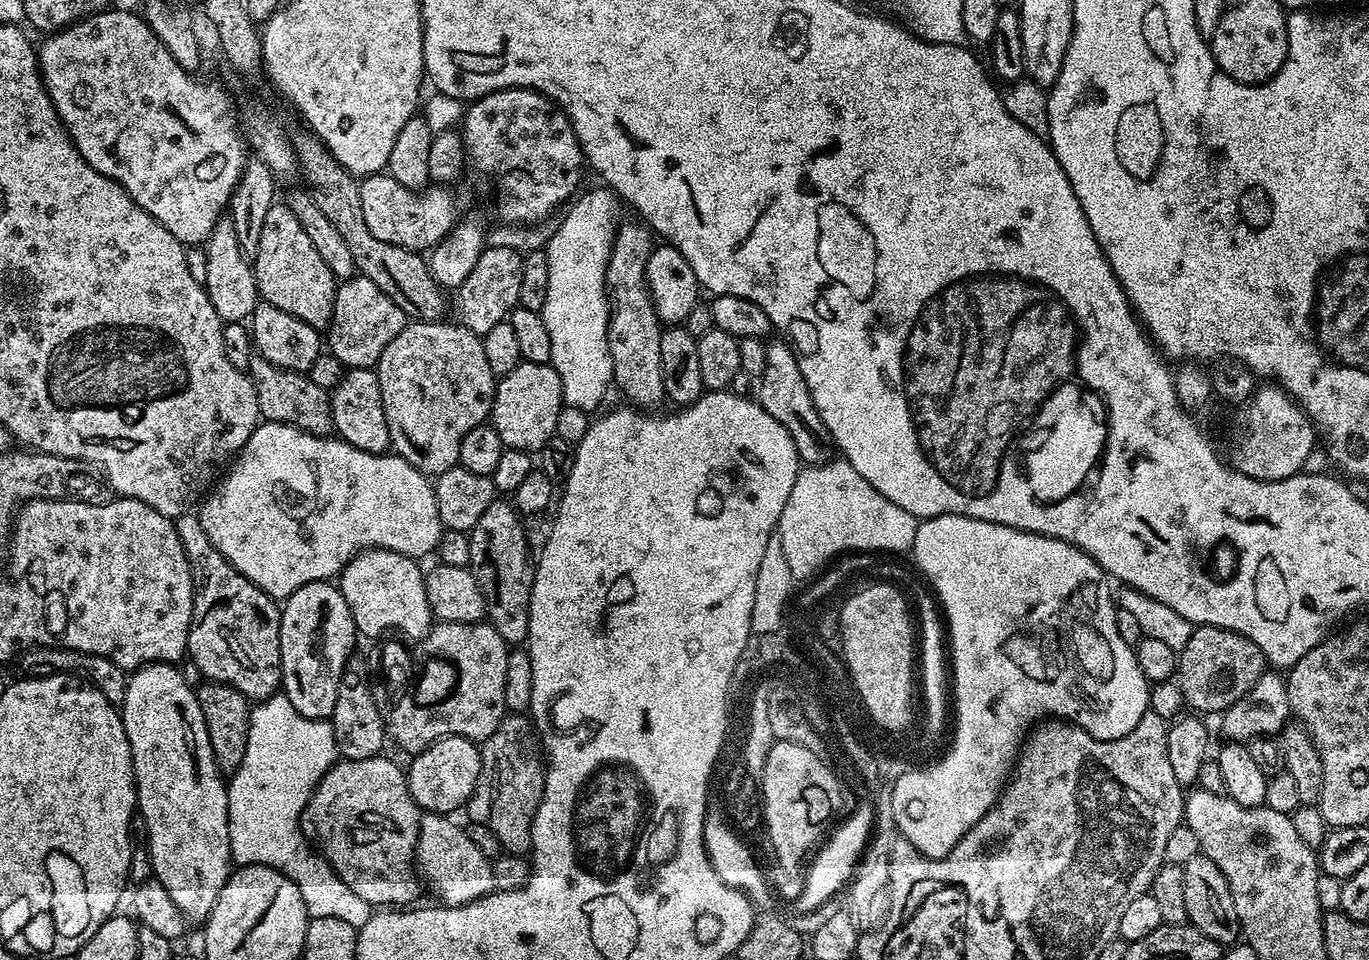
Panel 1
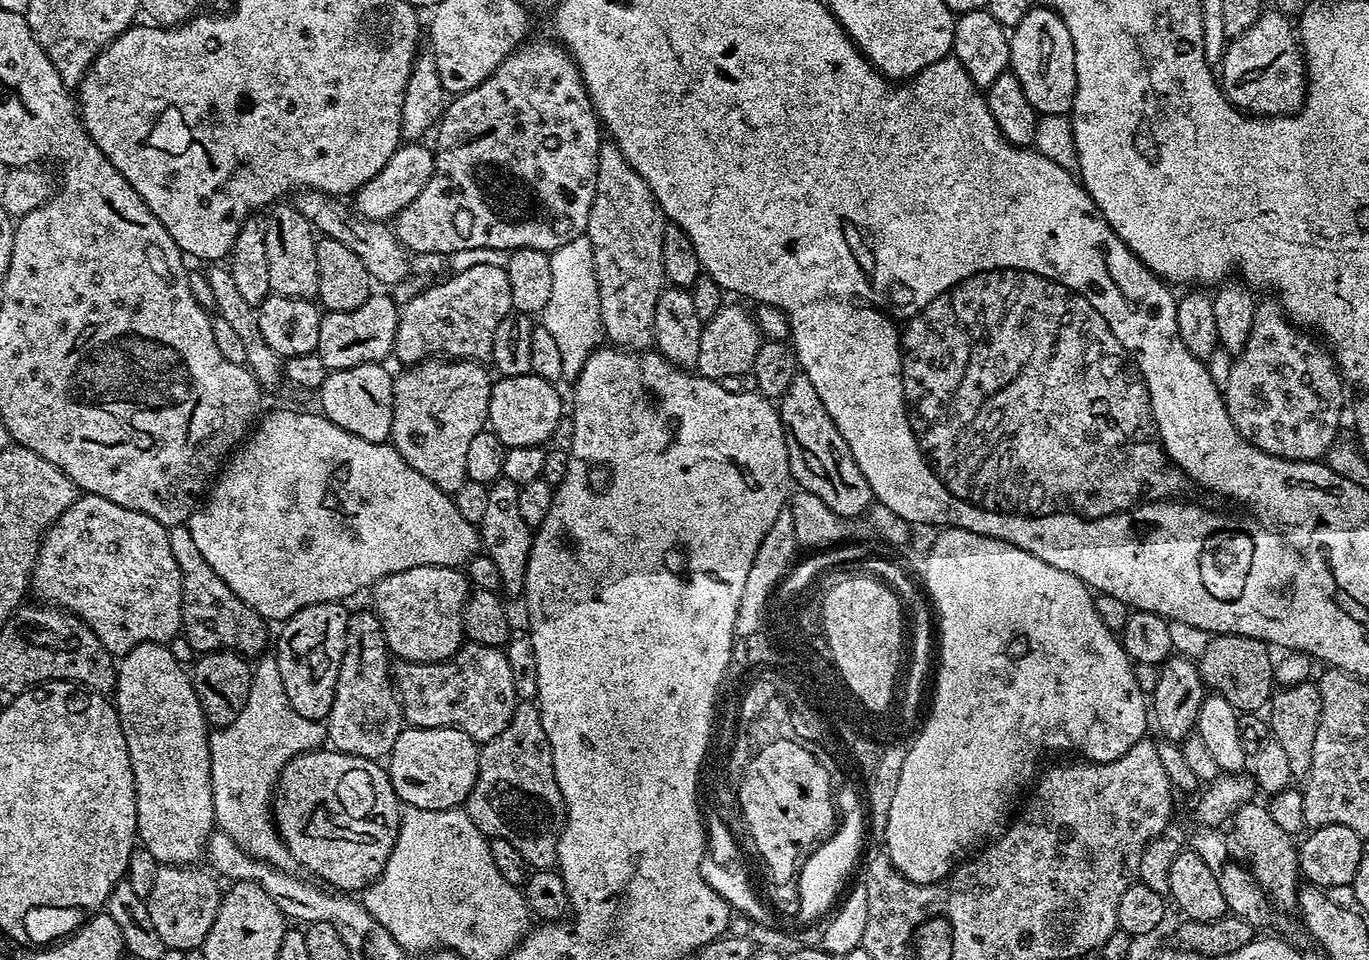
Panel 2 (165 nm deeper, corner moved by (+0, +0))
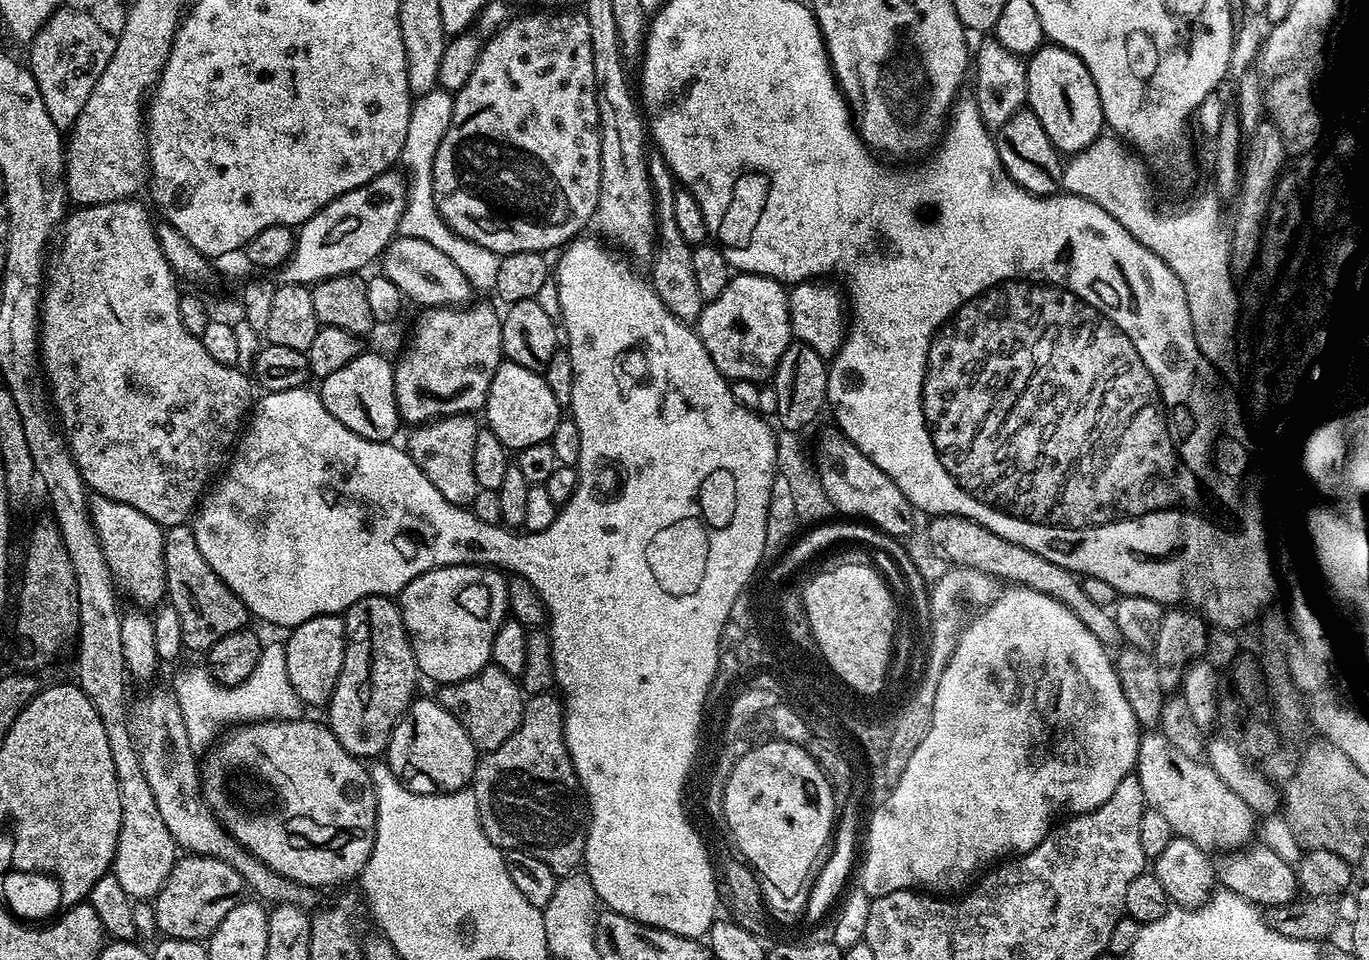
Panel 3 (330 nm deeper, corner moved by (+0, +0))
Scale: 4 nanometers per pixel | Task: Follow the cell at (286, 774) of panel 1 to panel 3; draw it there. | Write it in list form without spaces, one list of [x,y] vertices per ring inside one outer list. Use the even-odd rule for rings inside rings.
[[[280,642],[265,643],[260,649],[258,666],[254,666],[250,678],[235,684],[232,688],[217,684],[211,672],[204,666],[182,669],[173,678],[172,684],[178,710],[182,710],[186,738],[192,751],[197,754],[207,753],[229,726],[239,726],[258,720],[299,720],[306,712],[306,705],[298,698],[294,686],[290,686],[290,674],[286,674],[284,644]]]

